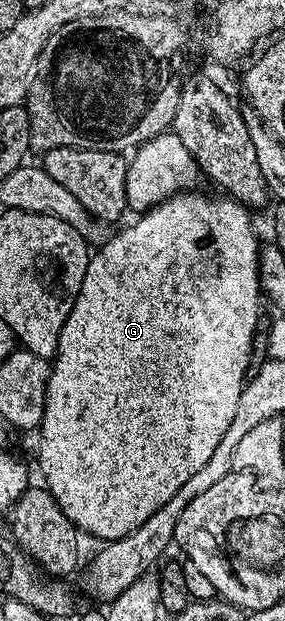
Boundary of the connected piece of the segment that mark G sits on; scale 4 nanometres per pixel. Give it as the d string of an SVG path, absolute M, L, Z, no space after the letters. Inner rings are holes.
M188 190L182 195L163 200L142 213L136 219L139 220L136 224L121 229L119 233L116 231L96 251L99 253L96 256L94 253L88 259L85 278L73 302L73 310L69 310L69 318L65 318L65 326L61 326L61 338L57 342L51 377L47 383L43 421L37 429L39 468L47 479L47 491L54 494L65 518L69 518L69 522L73 522L80 533L92 532L99 542L133 534L137 526L146 522L153 512L161 510L161 506L165 506L165 502L169 502L169 498L173 498L173 494L177 494L177 490L181 490L181 486L185 486L185 482L189 482L189 478L193 478L193 474L197 474L197 470L201 470L201 466L213 458L213 450L217 450L217 442L223 437L223 432L229 430L233 414L237 411L237 402L241 402L241 390L249 379L251 347L255 344L255 327L259 324L261 243L255 237L248 205L232 200L226 194L203 196L199 200L197 193ZM214 364L223 367L219 372L220 377L211 376L207 380L207 371Z

